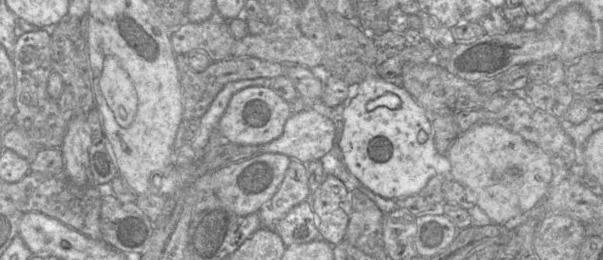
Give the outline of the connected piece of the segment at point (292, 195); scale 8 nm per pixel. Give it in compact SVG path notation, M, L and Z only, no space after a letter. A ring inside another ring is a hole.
M291 160L275 194L257 211L261 227L273 228L274 224L284 218L294 206L309 199L310 188L306 165Z

